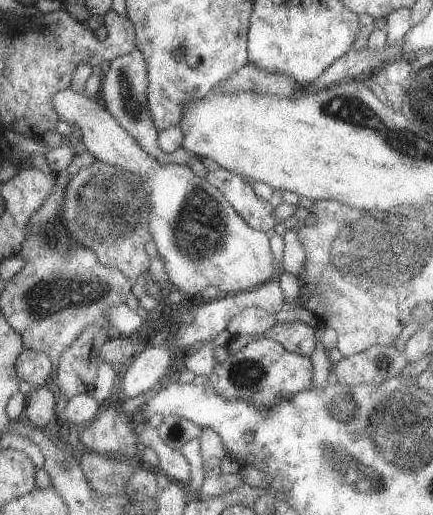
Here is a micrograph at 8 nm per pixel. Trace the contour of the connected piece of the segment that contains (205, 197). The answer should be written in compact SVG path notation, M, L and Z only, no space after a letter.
M67 88L58 91L57 96L54 97L54 106L63 121L81 131L88 151L98 160L139 174L147 181L147 189L152 195L152 204L155 205L151 218L151 231L154 233L160 257L165 260L170 275L169 281L177 285L181 293L201 295L207 287L215 285L224 295L238 294L278 279L286 272L282 263L278 265L275 252L272 250L272 238L263 230L255 229L235 209L223 190L215 188L207 178L199 176L189 164L164 165L147 153L137 139L118 123L118 119L110 112L105 102L90 98L85 92L78 93L75 89Z

